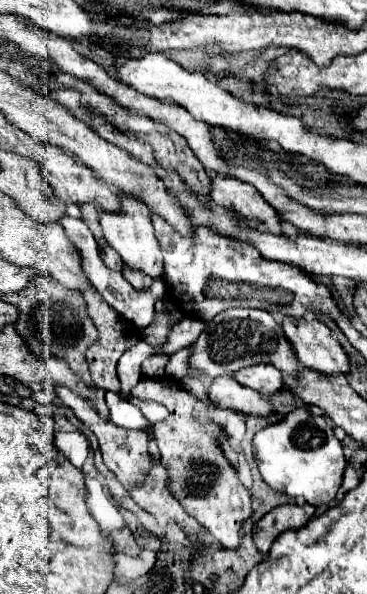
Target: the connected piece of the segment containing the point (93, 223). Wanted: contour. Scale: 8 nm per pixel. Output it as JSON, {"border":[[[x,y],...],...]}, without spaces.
{"border":[[[87,203],[85,207],[81,207],[81,213],[83,213],[83,221],[89,225],[89,229],[91,229],[93,235],[95,235],[95,239],[97,239],[99,243],[103,243],[105,239],[103,239],[101,225],[99,225],[99,211],[97,211],[91,203]]]}

